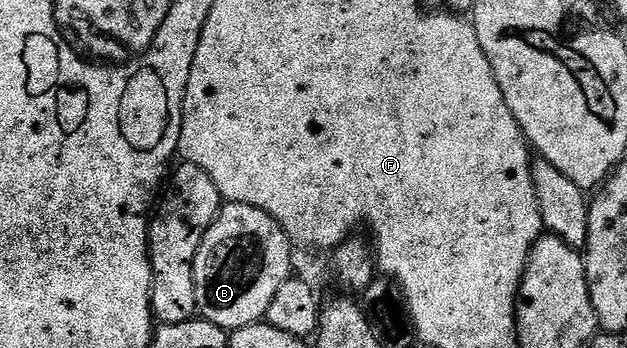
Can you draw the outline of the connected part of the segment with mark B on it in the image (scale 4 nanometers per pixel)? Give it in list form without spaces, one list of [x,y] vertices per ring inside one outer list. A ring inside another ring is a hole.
[[[228,202],[221,205],[220,214],[206,232],[192,265],[199,317],[229,332],[261,321],[267,315],[270,300],[274,300],[278,288],[282,288],[284,281],[293,273],[292,250],[293,243],[289,242],[284,230],[266,212],[250,204]]]

